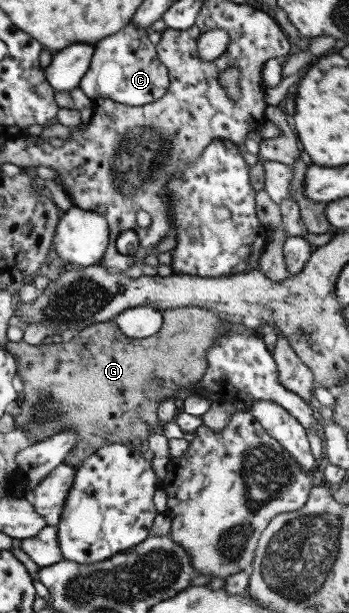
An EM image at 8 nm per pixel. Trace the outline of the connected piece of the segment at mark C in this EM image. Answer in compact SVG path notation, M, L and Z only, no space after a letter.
M130 21L120 31L101 39L95 50L79 88L92 100L100 98L130 105L146 105L161 98L169 86L167 67L158 59L155 45L148 39L151 29L137 28Z

